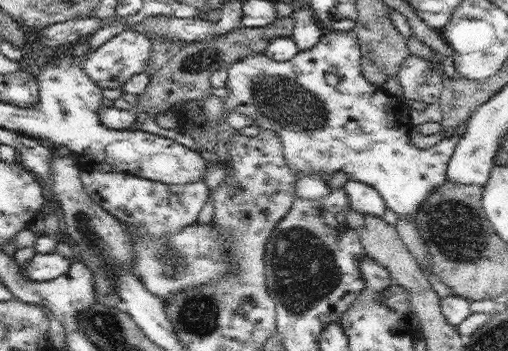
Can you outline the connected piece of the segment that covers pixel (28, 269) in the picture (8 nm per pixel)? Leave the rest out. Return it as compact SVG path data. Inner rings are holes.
M53 251L49 254L35 253L27 266L21 266L24 276L33 281L51 281L66 274L73 262L71 259Z

